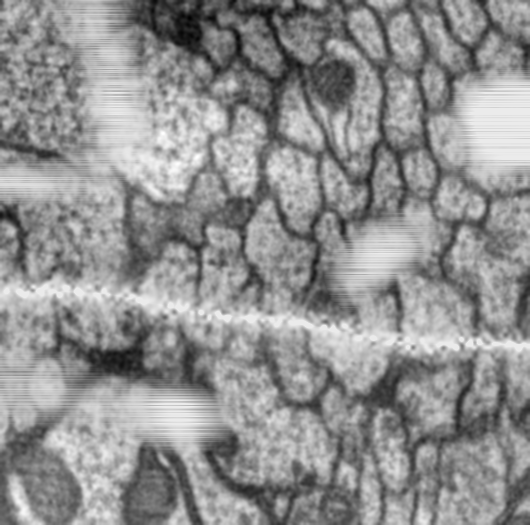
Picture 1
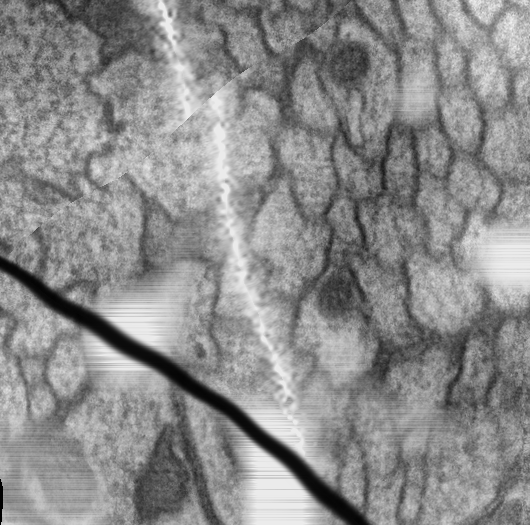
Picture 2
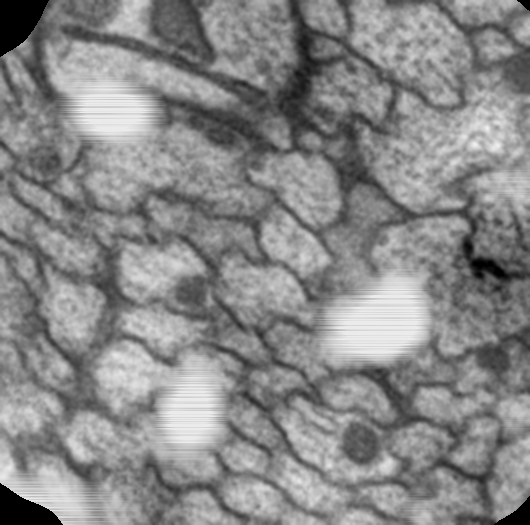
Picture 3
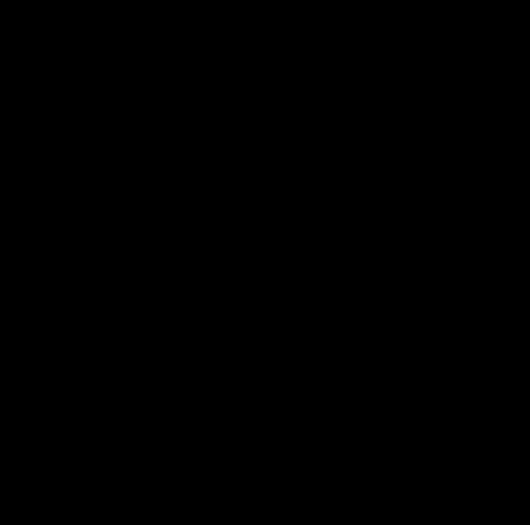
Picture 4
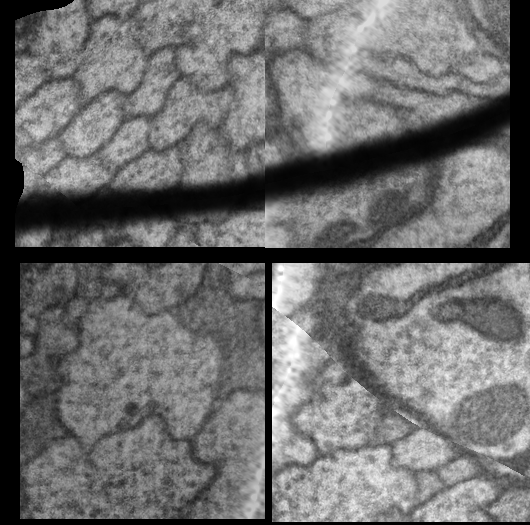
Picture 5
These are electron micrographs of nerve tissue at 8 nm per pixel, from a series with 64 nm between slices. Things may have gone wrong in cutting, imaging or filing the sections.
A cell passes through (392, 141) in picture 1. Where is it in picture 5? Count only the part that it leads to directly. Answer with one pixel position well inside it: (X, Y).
(71, 181)

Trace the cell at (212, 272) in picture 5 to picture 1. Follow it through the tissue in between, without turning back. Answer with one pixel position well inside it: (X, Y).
(152, 226)

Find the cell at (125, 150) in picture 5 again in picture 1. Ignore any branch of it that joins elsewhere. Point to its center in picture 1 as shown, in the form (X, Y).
(422, 177)

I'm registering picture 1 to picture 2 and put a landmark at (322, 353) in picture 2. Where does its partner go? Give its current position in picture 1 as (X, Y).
(336, 359)

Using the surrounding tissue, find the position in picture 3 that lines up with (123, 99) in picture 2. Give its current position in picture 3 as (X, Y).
(495, 288)

